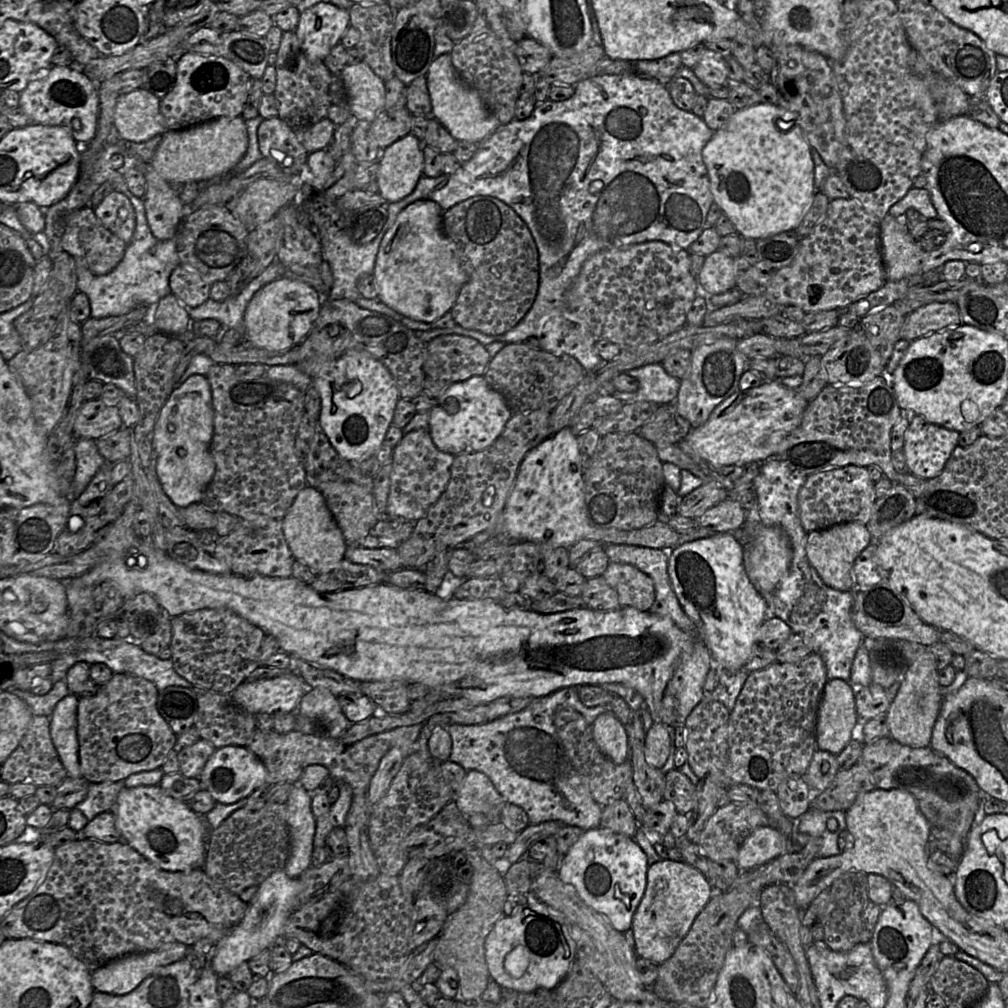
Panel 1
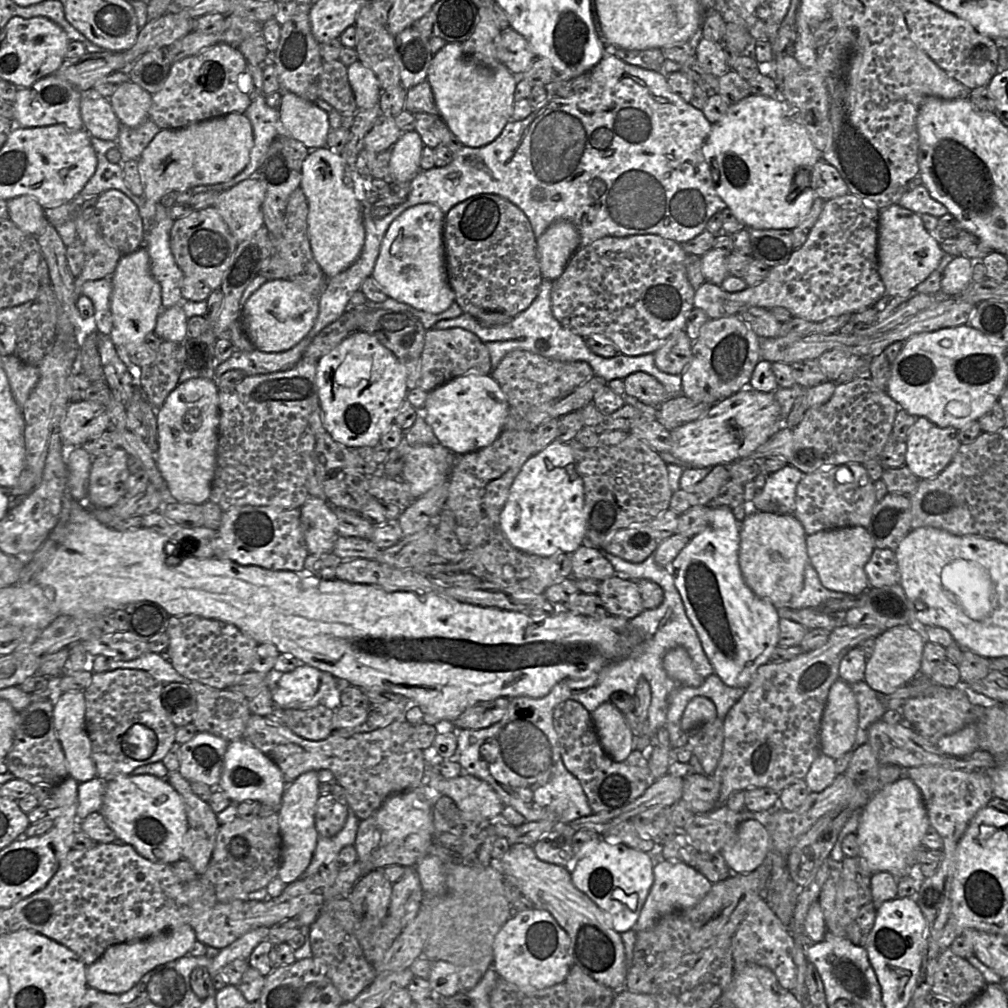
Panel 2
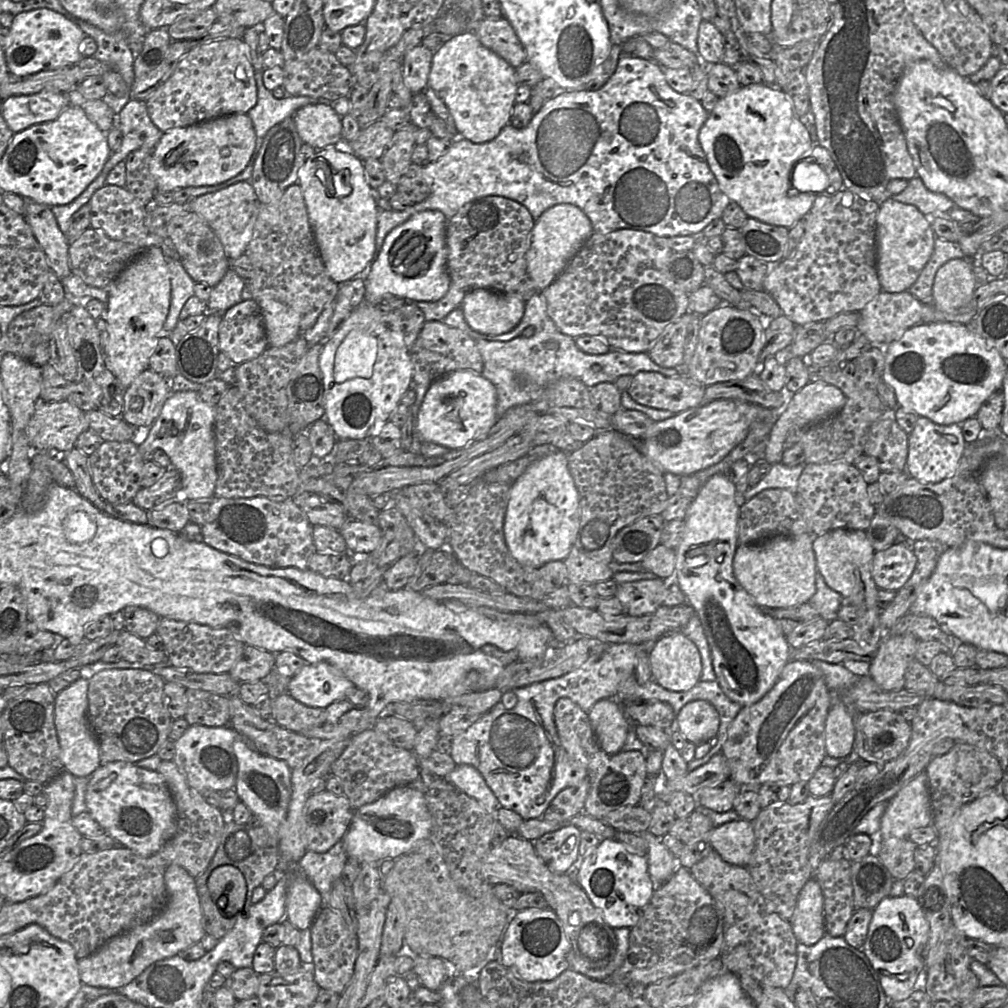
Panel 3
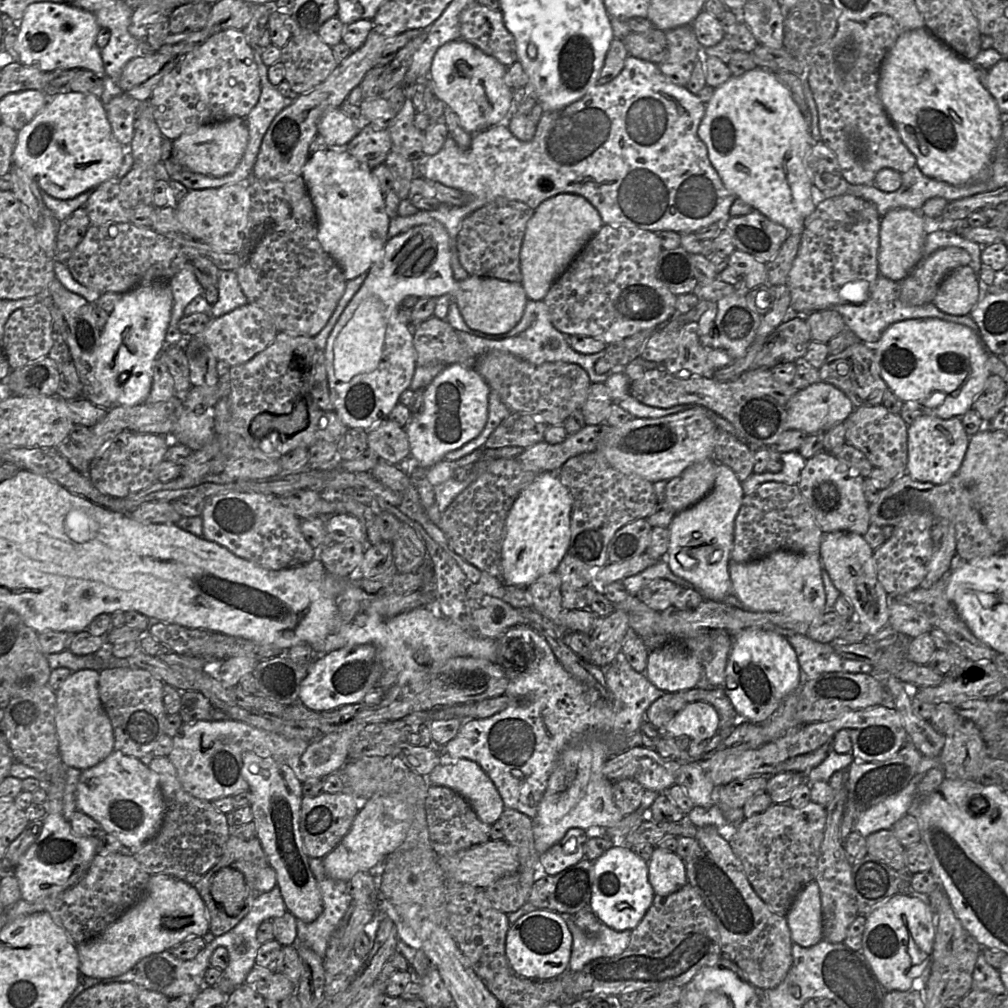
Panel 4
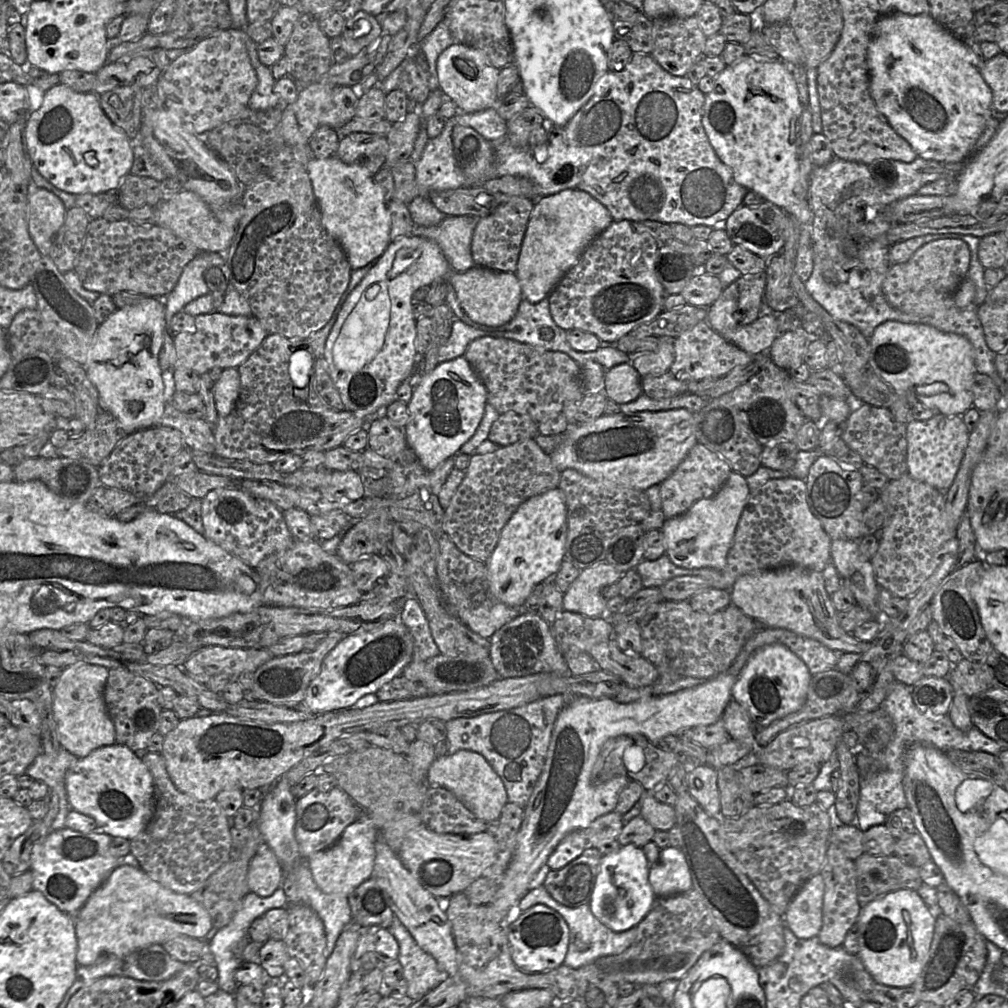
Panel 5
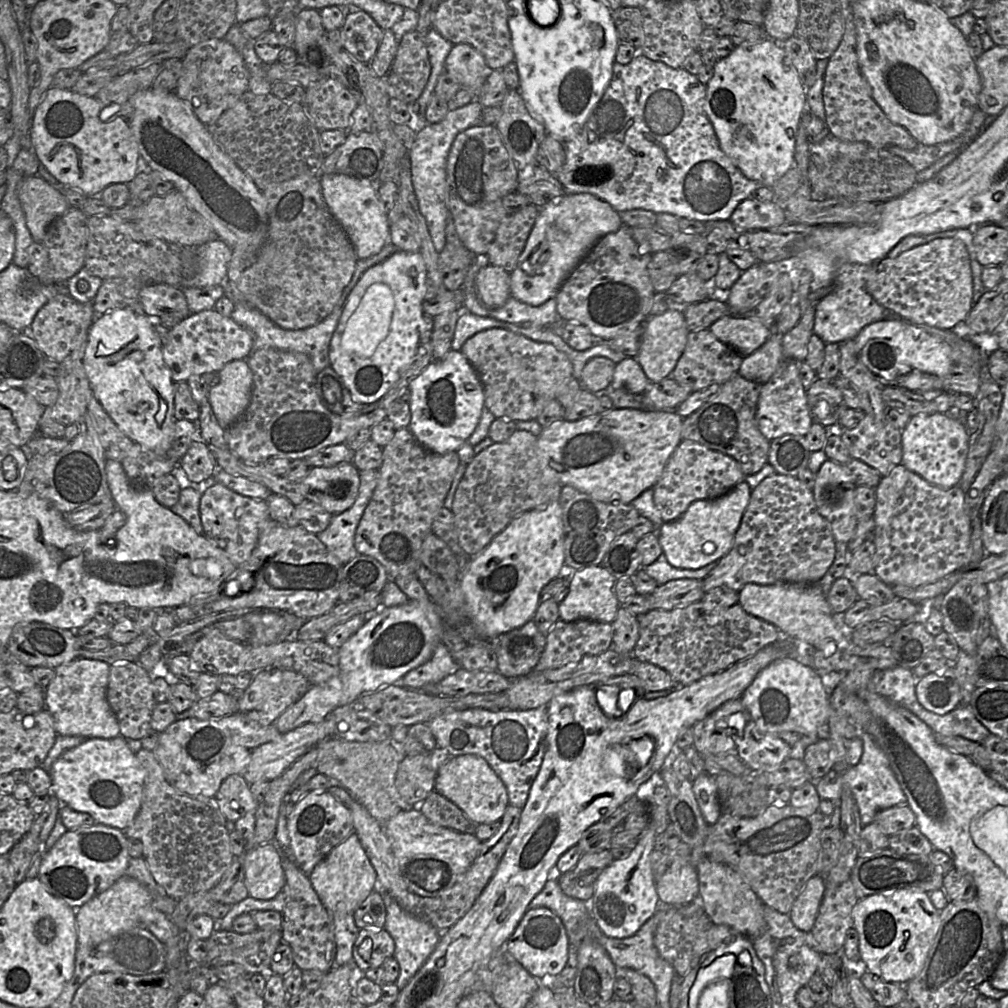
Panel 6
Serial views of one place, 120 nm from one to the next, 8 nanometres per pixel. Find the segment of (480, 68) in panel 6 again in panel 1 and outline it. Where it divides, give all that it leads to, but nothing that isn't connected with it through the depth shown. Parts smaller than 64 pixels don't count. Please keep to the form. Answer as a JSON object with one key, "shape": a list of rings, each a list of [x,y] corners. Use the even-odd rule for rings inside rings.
{"shape":[[[450,53],[433,59],[426,73],[426,80],[431,100],[431,115],[444,126],[455,140],[481,143],[495,133],[500,126],[503,126],[487,110],[479,94],[459,78],[452,65]]]}

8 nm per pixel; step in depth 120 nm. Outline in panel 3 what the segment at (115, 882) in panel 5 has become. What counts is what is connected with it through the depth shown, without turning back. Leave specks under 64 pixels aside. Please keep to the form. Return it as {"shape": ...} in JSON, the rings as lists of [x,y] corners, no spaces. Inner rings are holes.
{"shape":[[[177,864],[167,866],[164,873],[167,898],[163,909],[150,921],[135,925],[112,937],[91,955],[78,959],[80,980],[83,984],[100,988],[119,988],[130,983],[151,964],[178,955],[182,950],[200,942],[206,935],[195,878]]]}

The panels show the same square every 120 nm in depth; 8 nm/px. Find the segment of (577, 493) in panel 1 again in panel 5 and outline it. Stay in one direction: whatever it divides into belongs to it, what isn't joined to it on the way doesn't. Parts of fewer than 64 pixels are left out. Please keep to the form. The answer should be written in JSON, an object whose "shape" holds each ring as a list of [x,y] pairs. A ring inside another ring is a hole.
{"shape":[[[558,487],[555,489],[548,490],[542,494],[533,496],[525,500],[523,503],[521,503],[518,508],[515,510],[515,512],[512,514],[508,522],[503,527],[499,541],[492,552],[489,560],[485,563],[489,572],[490,576],[490,589],[492,594],[501,602],[505,603],[506,605],[510,607],[524,607],[526,609],[527,613],[530,609],[535,609],[537,607],[527,607],[525,606],[525,602],[529,594],[531,593],[532,589],[545,580],[546,578],[551,578],[554,580],[555,574],[559,571],[561,564],[565,558],[566,553],[566,540],[567,540],[567,531],[568,531],[568,523],[567,523],[567,506],[566,506],[566,498],[563,493],[563,491]]]}

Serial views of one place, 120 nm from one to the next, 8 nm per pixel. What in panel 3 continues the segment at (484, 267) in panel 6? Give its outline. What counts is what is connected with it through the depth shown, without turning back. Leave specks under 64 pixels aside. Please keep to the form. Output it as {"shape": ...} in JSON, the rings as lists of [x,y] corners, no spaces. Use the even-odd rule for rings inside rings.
{"shape":[[[474,289],[465,293],[461,309],[472,329],[486,335],[500,335],[518,325],[524,315],[525,303],[518,294]]]}

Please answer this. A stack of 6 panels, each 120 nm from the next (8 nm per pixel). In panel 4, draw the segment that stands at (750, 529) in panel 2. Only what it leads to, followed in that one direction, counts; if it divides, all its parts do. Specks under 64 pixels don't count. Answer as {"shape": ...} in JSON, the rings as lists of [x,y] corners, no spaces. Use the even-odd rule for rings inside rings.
{"shape":[[[777,550],[750,562],[729,563],[733,595],[744,608],[755,612],[779,612],[810,624],[827,610],[819,553]]]}

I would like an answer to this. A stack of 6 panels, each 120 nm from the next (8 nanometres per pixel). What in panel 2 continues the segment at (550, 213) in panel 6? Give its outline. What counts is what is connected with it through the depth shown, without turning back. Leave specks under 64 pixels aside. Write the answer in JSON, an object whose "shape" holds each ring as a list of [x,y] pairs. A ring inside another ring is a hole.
{"shape":[[[559,220],[550,225],[536,242],[542,277],[553,281],[563,273],[579,248],[580,235],[572,223]]]}

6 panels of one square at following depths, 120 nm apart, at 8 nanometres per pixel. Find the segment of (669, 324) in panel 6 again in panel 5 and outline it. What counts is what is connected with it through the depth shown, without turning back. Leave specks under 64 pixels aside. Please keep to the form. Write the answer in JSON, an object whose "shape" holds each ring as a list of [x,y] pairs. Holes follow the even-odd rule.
{"shape":[[[660,338],[655,351],[633,357],[632,366],[640,377],[660,376],[668,372],[674,361],[674,338]]]}

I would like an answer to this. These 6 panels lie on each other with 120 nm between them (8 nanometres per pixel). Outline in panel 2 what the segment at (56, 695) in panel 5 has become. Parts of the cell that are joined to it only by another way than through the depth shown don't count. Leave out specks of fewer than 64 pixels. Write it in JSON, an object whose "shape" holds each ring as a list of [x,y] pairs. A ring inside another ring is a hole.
{"shape":[[[84,692],[62,693],[54,708],[54,728],[67,762],[68,776],[78,783],[97,777],[85,726]]]}

